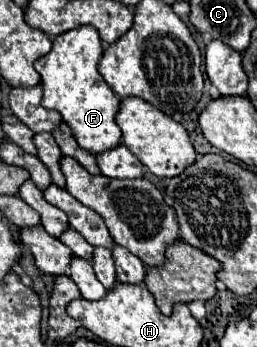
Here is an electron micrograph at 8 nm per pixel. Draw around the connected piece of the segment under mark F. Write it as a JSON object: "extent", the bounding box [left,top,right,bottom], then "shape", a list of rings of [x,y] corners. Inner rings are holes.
{"extent":[36,26,122,154],"shape":[[[82,26],[68,30],[54,38],[50,54],[36,60],[36,70],[42,76],[44,100],[48,110],[60,112],[64,122],[72,128],[76,142],[90,150],[92,154],[106,152],[120,146],[122,132],[116,124],[116,114],[120,108],[120,98],[110,90],[98,72],[98,62],[102,58],[102,42],[92,26]]]}

